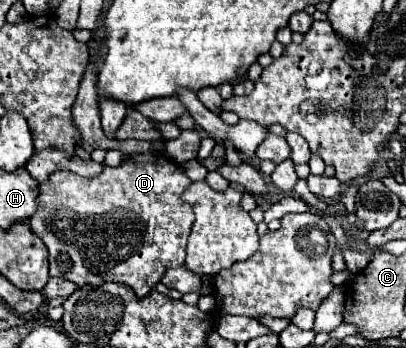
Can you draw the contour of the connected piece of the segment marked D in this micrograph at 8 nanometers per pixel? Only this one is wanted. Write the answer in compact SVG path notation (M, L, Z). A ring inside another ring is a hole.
M132 154L132 156L126 156L124 162L118 166L118 168L110 168L110 166L104 166L104 172L94 176L94 178L84 178L84 176L78 176L74 172L66 172L66 170L58 170L54 172L46 184L40 184L40 196L38 196L38 210L34 216L30 216L28 224L30 224L30 230L42 238L42 242L46 244L48 252L50 252L50 276L60 276L60 278L66 278L66 280L72 280L76 282L78 286L84 286L84 284L90 284L94 288L102 286L104 282L122 282L126 286L130 286L140 298L146 296L158 282L160 278L164 276L164 272L168 268L178 268L184 264L184 258L186 258L186 242L188 242L188 234L190 234L190 228L194 224L194 212L190 208L190 204L184 204L182 200L182 192L190 186L190 178L184 174L184 170L170 162L166 156L162 154Z

